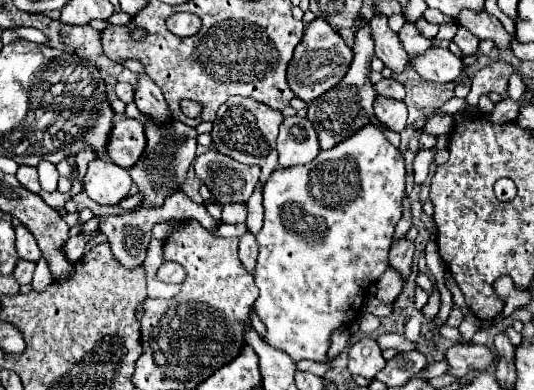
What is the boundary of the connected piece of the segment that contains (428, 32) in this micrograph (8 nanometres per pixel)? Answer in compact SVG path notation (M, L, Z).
M419 18L419 20L415 22L415 26L417 26L417 30L419 30L425 38L431 38L431 40L435 38L435 34L437 34L437 30L439 30L435 24L429 24L425 18Z

